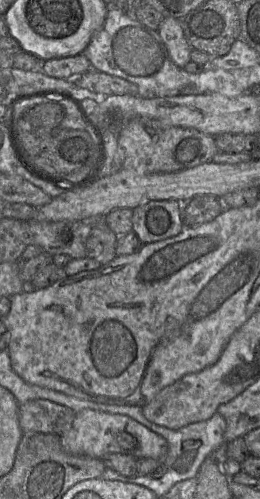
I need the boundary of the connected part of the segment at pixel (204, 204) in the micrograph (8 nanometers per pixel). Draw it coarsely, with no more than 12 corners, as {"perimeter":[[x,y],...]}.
{"perimeter":[[197,195],[183,203],[183,226],[213,221],[225,209],[220,197]]}

